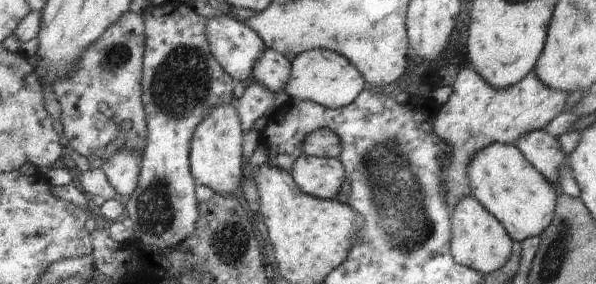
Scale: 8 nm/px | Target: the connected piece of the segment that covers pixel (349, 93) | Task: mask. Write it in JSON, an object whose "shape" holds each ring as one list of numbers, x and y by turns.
{"shape":[[313,49,297,55,292,63,292,77,286,87,293,99,316,101,324,107,338,109,350,105,359,98,366,87,363,73,345,55,330,49]]}

